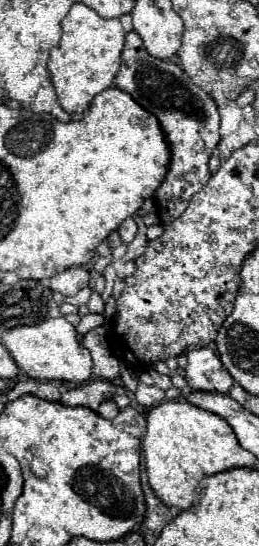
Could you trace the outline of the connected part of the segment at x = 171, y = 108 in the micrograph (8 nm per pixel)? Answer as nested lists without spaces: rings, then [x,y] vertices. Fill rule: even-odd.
[[[129,32],[123,46],[121,56],[121,70],[115,78],[115,86],[127,92],[141,108],[149,110],[159,124],[159,130],[165,136],[169,162],[165,176],[155,190],[157,206],[165,212],[167,220],[179,218],[191,196],[207,184],[209,172],[209,158],[213,148],[219,144],[219,106],[217,102],[203,92],[199,86],[191,82],[191,78],[181,70],[179,64],[171,60],[159,60],[147,54],[141,38],[135,32]]]

